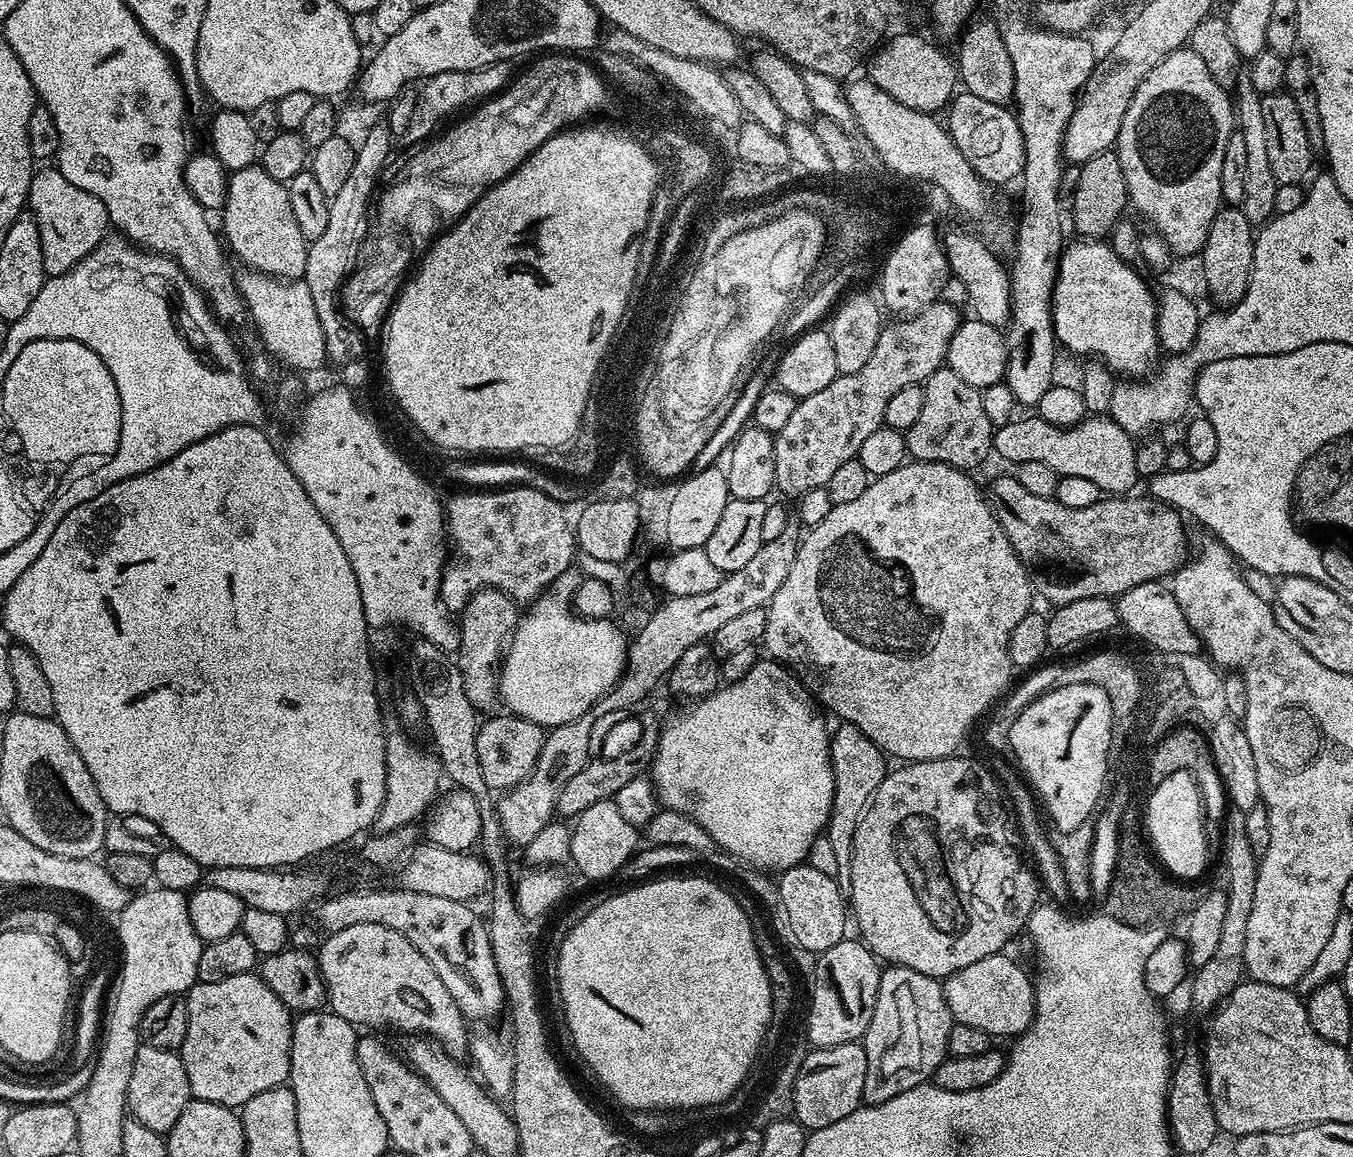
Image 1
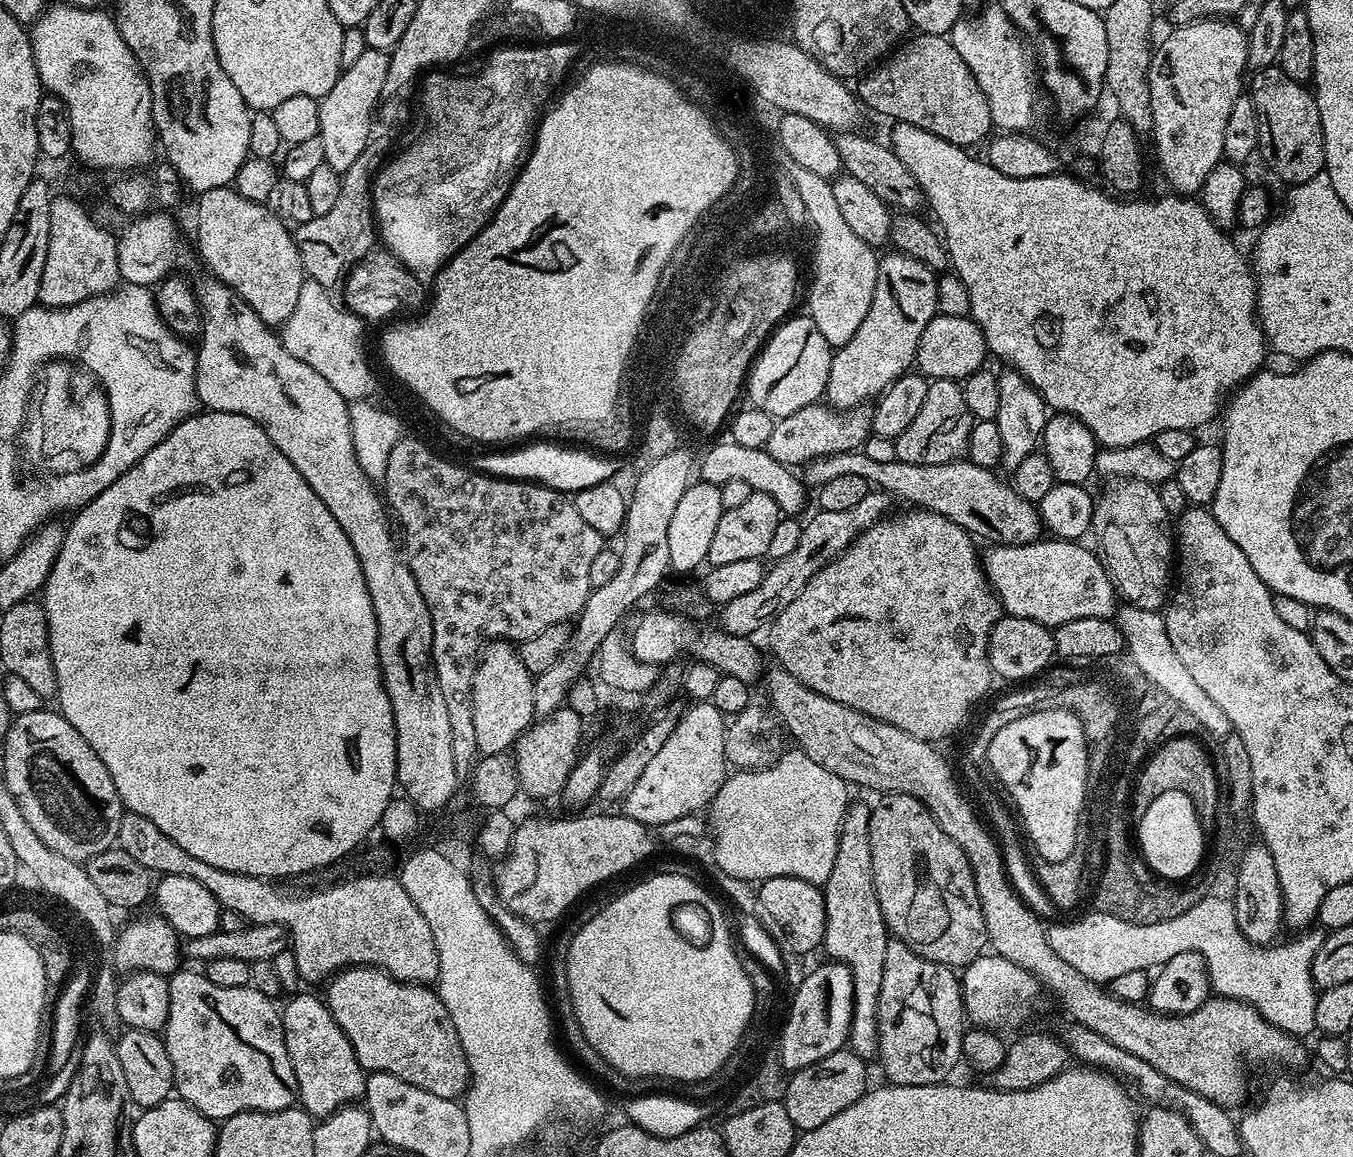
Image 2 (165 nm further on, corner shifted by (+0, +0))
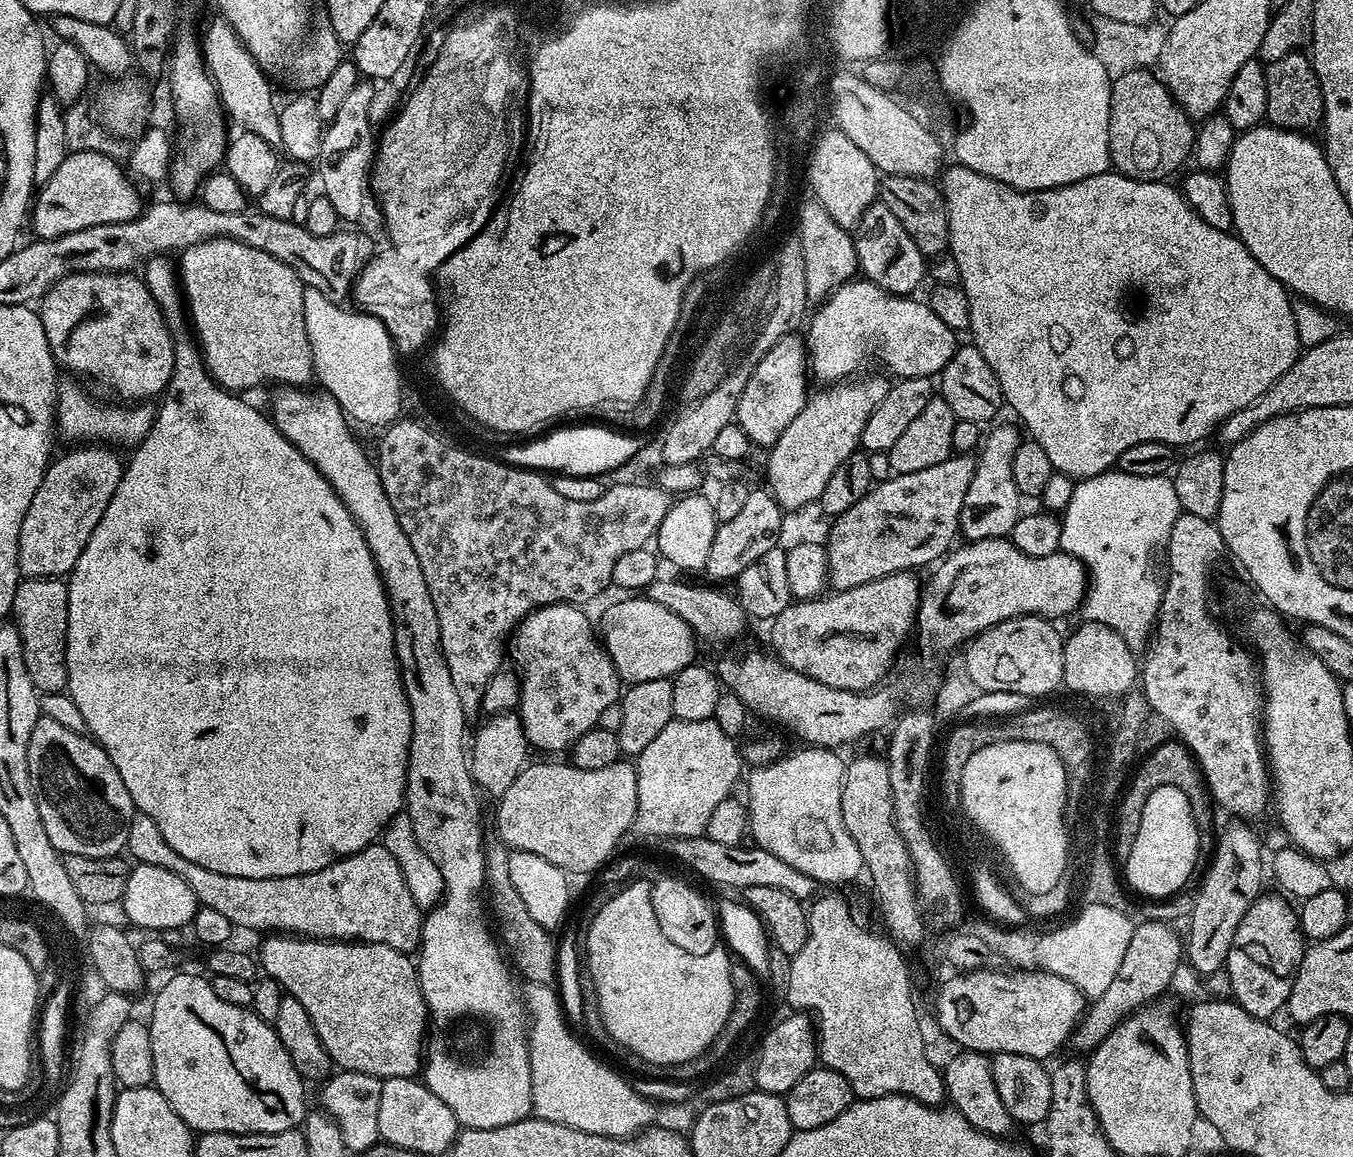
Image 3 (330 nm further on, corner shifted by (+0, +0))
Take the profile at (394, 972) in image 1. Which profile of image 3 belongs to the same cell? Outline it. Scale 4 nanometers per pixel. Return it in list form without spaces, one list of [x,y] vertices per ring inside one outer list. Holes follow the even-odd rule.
[[[137,812],[130,822],[126,852],[136,864],[162,866],[162,870],[178,874],[178,878],[182,878],[186,886],[194,890],[197,901],[203,907],[218,910],[224,917],[230,918],[237,929],[253,928],[259,934],[295,934],[313,940],[385,944],[409,954],[415,953],[420,947],[420,930],[424,927],[422,910],[414,902],[414,894],[410,894],[406,878],[402,878],[402,866],[398,866],[394,854],[390,854],[390,850],[386,850],[380,842],[374,842],[368,848],[310,874],[278,878],[238,878],[234,874],[218,874],[218,870],[206,870],[206,866],[198,866],[198,862],[182,858],[182,854],[178,854],[178,850],[174,850],[174,846],[170,846],[170,842],[162,838],[162,830],[154,826],[154,818],[150,818],[145,812]]]

